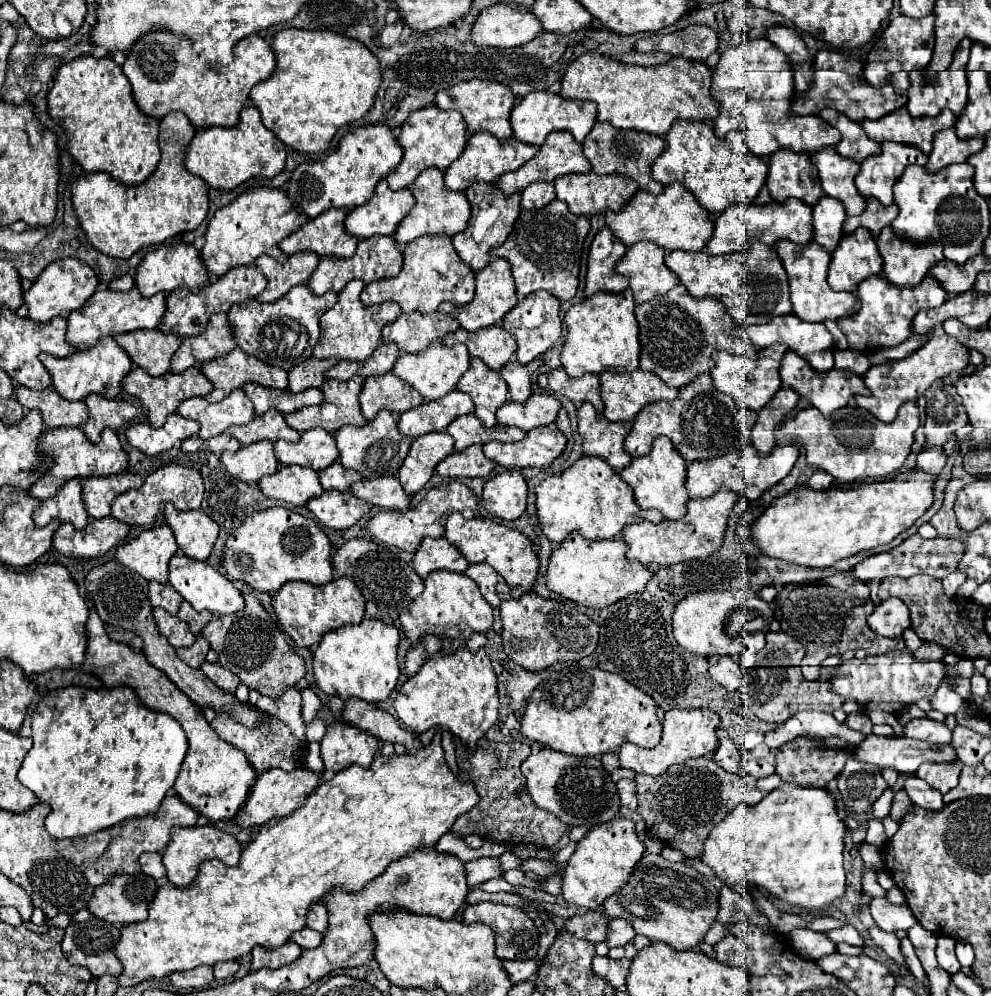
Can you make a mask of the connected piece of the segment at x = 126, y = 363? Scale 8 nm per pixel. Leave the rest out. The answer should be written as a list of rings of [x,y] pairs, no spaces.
[[[105,336],[95,346],[89,346],[85,350],[77,350],[75,354],[67,358],[57,358],[51,354],[41,354],[41,362],[53,376],[53,388],[65,398],[65,400],[85,400],[89,394],[101,394],[105,398],[117,398],[121,392],[123,378],[131,370],[131,358],[125,350],[119,348],[119,344]]]

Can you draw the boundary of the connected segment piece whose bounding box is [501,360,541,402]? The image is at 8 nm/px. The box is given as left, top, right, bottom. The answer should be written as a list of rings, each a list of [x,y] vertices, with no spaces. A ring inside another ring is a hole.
[[[511,360],[509,364],[503,366],[501,376],[509,384],[509,394],[513,402],[525,402],[531,394],[531,366],[533,372],[541,366],[541,360],[531,362],[531,364],[519,364],[517,360]]]

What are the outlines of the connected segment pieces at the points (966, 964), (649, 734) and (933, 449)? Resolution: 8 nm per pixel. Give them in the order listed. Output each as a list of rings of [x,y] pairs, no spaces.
[[[959,942],[957,948],[955,948],[955,952],[957,952],[957,958],[959,958],[961,966],[963,966],[963,968],[971,968],[973,958],[975,958],[971,944],[969,944],[969,942]]]
[[[575,664],[553,670],[545,684],[539,684],[527,704],[521,722],[521,734],[547,748],[573,756],[603,756],[617,752],[621,744],[633,742],[641,748],[655,748],[661,742],[661,722],[657,704],[641,688],[621,676],[601,672],[599,668],[581,668]]]
[[[927,444],[923,452],[917,454],[917,468],[919,470],[927,470],[929,474],[939,474],[945,466],[945,452],[943,452],[943,446],[931,446]]]

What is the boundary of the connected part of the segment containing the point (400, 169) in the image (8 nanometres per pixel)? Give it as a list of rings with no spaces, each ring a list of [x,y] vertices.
[[[427,106],[427,108],[415,110],[405,120],[399,142],[405,148],[405,156],[399,162],[399,166],[393,172],[389,172],[389,176],[387,176],[387,182],[393,190],[413,186],[415,178],[429,166],[447,170],[451,166],[451,162],[455,162],[459,158],[459,154],[463,152],[463,148],[467,144],[467,126],[459,112],[455,112],[455,110],[447,112],[437,106]]]

